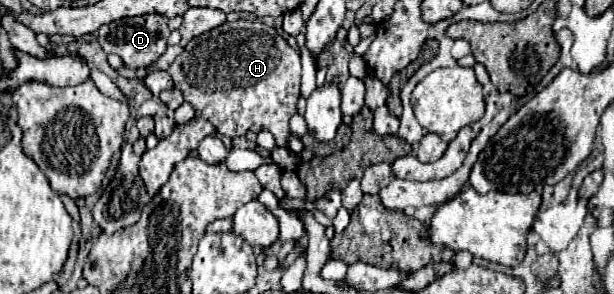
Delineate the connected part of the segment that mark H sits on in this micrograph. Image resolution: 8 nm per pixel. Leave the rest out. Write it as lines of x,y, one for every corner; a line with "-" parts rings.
237,20
225,22
197,38
193,38
183,52
169,66
169,74
173,76
175,88
179,88
189,102
205,120
209,120
219,134
235,138
245,136
249,130
261,132
267,130
273,134
275,144
287,148
289,136
289,118
297,112
299,100
299,82
301,82
301,60
299,52
289,46
289,42
271,30
271,26
261,22

